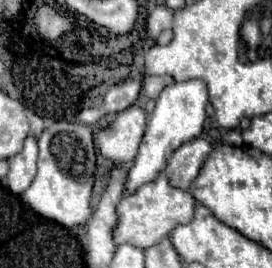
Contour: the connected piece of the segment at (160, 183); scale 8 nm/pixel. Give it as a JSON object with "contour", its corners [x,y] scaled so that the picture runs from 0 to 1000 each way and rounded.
{"contour":[[[592,649],[563,679],[518,694],[504,716],[467,724],[430,761],[430,843],[415,851],[415,903],[438,910],[482,910],[496,925],[540,933],[548,918],[592,903],[599,881],[614,881],[651,836],[680,836],[710,813],[717,784],[717,739],[695,716],[651,709],[621,694],[614,664]]]}

